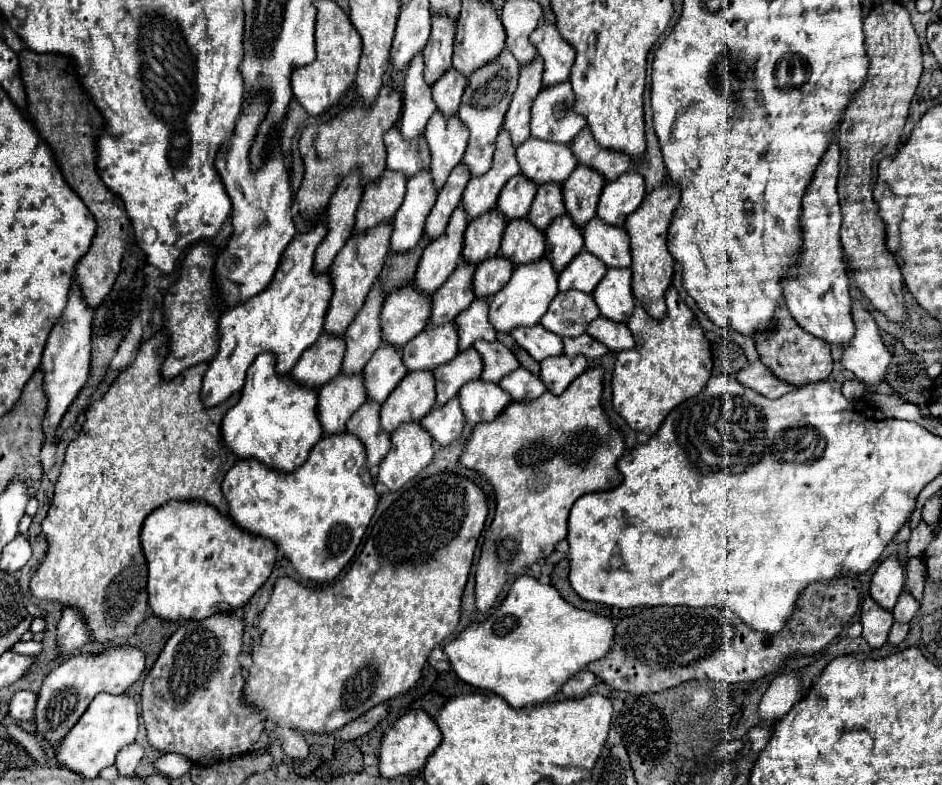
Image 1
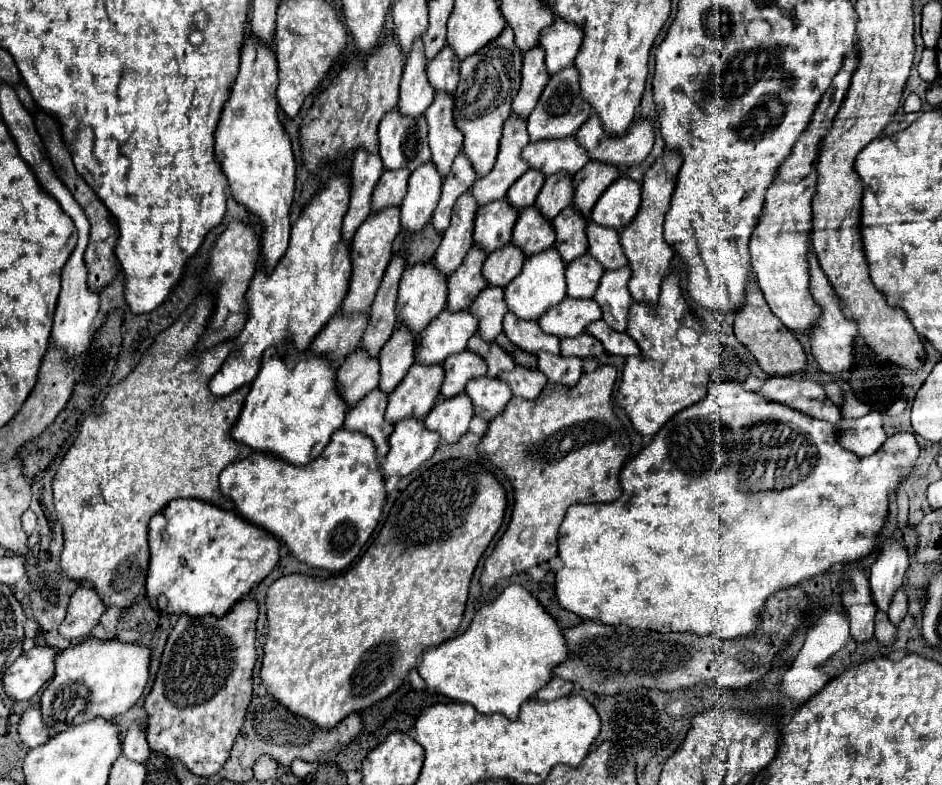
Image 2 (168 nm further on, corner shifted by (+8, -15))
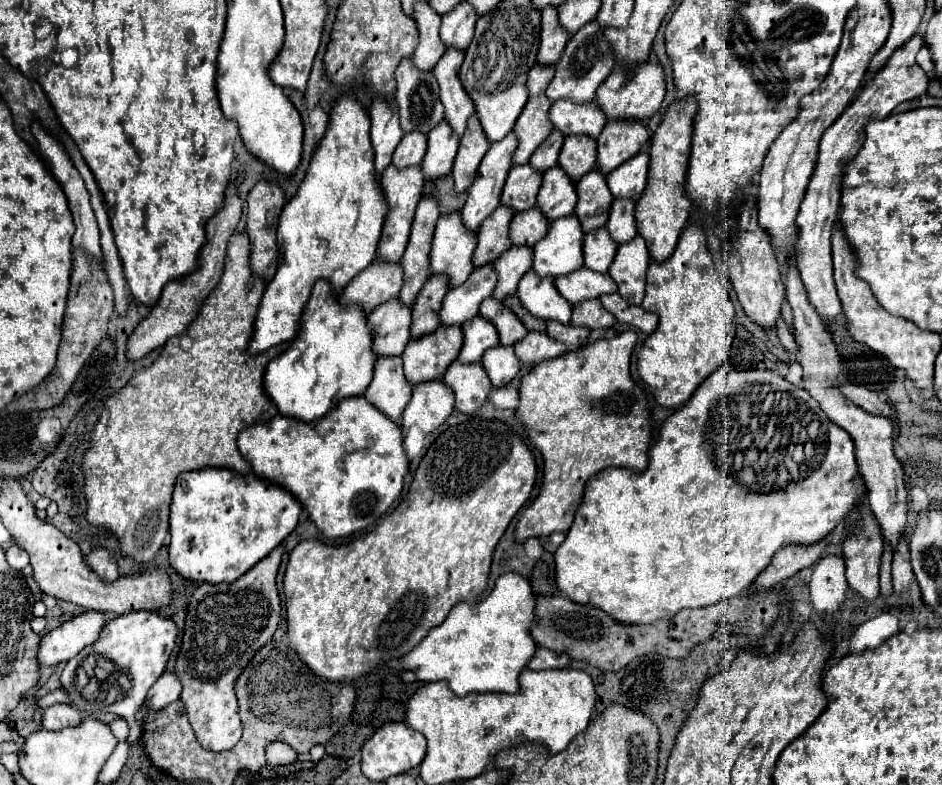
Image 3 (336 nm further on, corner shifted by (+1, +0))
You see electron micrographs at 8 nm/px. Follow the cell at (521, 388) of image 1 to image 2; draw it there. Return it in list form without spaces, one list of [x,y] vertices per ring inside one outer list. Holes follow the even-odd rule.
[[[519,364],[509,372],[499,372],[499,378],[509,382],[513,396],[521,396],[525,400],[535,400],[547,384],[547,378],[537,368],[525,368]]]

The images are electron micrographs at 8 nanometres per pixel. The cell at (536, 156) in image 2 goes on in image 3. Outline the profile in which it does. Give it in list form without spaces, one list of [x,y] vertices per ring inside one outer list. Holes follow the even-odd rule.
[[[556,101],[550,107],[548,115],[554,129],[558,129],[564,137],[568,135],[588,135],[596,139],[606,125],[604,115],[596,107],[596,103],[576,105],[572,101]]]

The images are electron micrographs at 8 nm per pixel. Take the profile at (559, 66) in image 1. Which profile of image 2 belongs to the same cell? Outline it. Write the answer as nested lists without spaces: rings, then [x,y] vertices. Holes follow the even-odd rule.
[[[555,18],[555,22],[541,32],[539,46],[545,48],[545,64],[549,74],[573,64],[583,40],[583,30],[577,24]]]

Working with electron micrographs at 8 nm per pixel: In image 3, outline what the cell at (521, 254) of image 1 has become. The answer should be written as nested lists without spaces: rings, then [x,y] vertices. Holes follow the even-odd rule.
[[[560,167],[548,169],[542,175],[542,185],[536,197],[536,207],[548,221],[556,221],[560,217],[572,215],[576,205],[576,191],[572,181],[560,171]]]

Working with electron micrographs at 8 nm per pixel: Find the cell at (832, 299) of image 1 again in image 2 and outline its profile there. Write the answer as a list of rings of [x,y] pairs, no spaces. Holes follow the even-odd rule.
[[[857,44],[847,54],[841,70],[833,78],[825,96],[817,104],[813,118],[807,130],[797,138],[789,158],[779,166],[775,180],[767,188],[765,204],[759,214],[759,222],[749,240],[751,268],[759,282],[759,288],[769,304],[769,308],[779,316],[779,320],[791,332],[809,334],[811,324],[815,324],[819,316],[819,308],[815,300],[809,296],[809,266],[807,266],[807,250],[809,250],[809,232],[811,232],[811,202],[817,184],[817,156],[819,146],[825,132],[831,128],[833,118],[847,94],[851,84],[851,76],[859,64],[859,48]]]

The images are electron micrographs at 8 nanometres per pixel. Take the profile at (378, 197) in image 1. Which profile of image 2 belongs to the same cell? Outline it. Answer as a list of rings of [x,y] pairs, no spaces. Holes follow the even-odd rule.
[[[385,170],[383,176],[377,182],[377,188],[373,192],[373,212],[385,206],[399,206],[405,192],[407,192],[407,178],[409,170]]]

